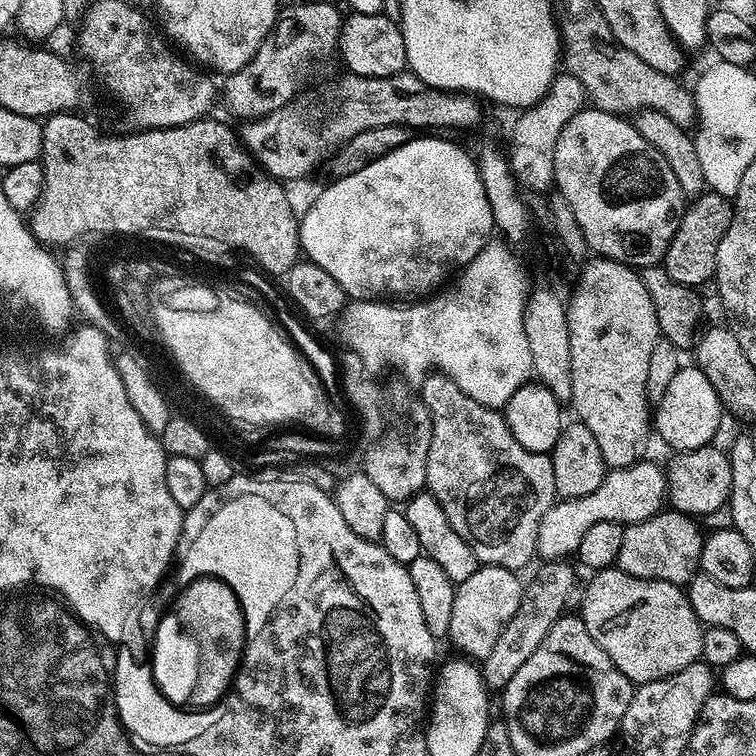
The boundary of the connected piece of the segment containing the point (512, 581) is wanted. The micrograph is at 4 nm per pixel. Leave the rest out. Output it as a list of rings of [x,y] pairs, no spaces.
[[[485,564],[474,570],[466,582],[456,585],[454,594],[454,611],[450,617],[450,630],[447,639],[457,648],[457,653],[482,662],[494,650],[494,642],[498,642],[498,634],[503,630],[504,623],[514,614],[520,605],[524,593],[524,584],[517,573],[511,568]]]

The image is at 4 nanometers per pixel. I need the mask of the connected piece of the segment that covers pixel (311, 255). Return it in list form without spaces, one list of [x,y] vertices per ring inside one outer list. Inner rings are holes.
[[[417,135],[362,170],[334,179],[329,188],[321,190],[308,213],[299,217],[303,255],[322,266],[342,286],[345,297],[353,301],[427,297],[490,243],[488,235],[494,232],[492,211],[477,161],[473,157],[471,160],[458,145],[436,136],[439,135]]]

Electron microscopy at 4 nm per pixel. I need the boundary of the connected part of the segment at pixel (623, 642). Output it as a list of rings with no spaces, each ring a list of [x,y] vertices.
[[[618,566],[601,568],[593,576],[596,577],[589,584],[583,585],[584,597],[578,615],[586,630],[590,630],[590,638],[594,638],[594,642],[606,650],[614,666],[618,666],[618,670],[622,670],[622,674],[626,674],[633,685],[639,686],[676,675],[684,667],[701,659],[705,625],[694,614],[688,593],[681,585],[631,576]]]

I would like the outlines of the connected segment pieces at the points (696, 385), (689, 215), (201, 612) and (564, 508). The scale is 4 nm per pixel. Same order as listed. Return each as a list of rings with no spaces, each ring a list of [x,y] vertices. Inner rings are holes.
[[[682,366],[670,382],[666,394],[654,408],[654,432],[661,436],[676,452],[692,452],[695,448],[706,448],[713,443],[715,431],[719,429],[722,405],[710,378],[703,368]]]
[[[711,190],[695,197],[685,207],[684,216],[680,219],[678,230],[666,250],[662,266],[674,282],[689,286],[701,286],[713,279],[716,275],[716,263],[718,262],[718,242],[730,230],[732,221],[733,201],[726,196],[720,196]]]
[[[205,576],[193,579],[189,585],[181,589],[176,602],[177,606],[177,617],[194,637],[200,649],[199,661],[202,664],[202,670],[200,670],[200,684],[196,688],[194,702],[214,700],[218,692],[222,690],[224,682],[228,682],[228,672],[239,667],[244,648],[244,612],[241,610],[237,595],[228,583],[216,577]],[[211,663],[216,663],[216,666],[212,666],[212,684],[210,684],[210,674],[208,674]]]
[[[631,464],[628,468],[614,468],[604,473],[602,486],[594,494],[582,494],[582,498],[560,498],[546,510],[536,535],[536,556],[544,562],[560,562],[578,550],[586,530],[597,522],[618,522],[622,525],[637,524],[648,520],[666,504],[668,482],[663,467],[656,464]]]

